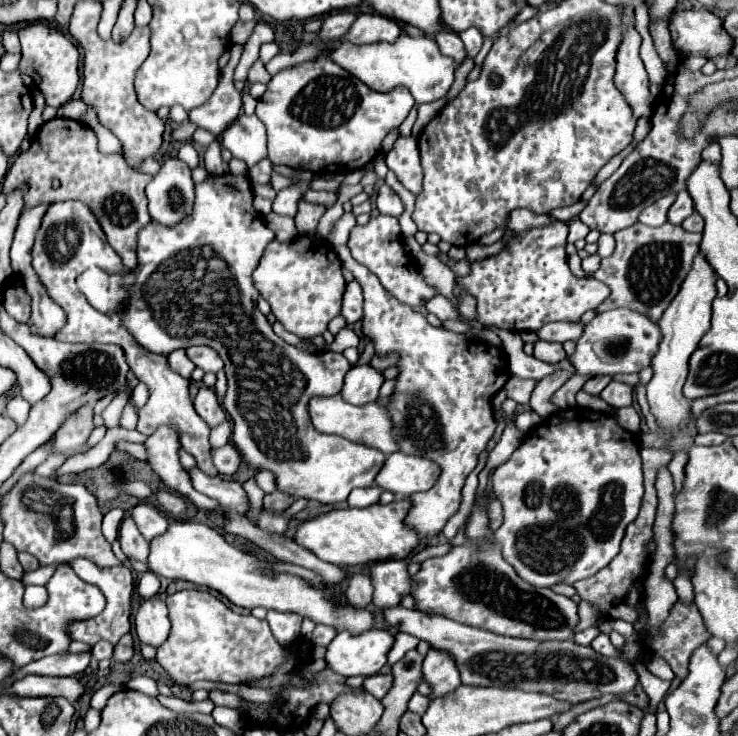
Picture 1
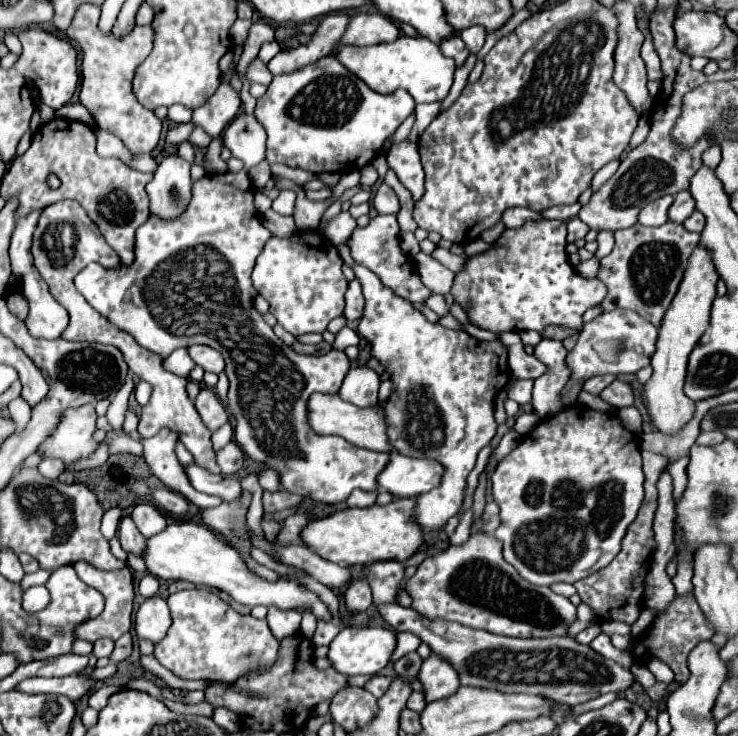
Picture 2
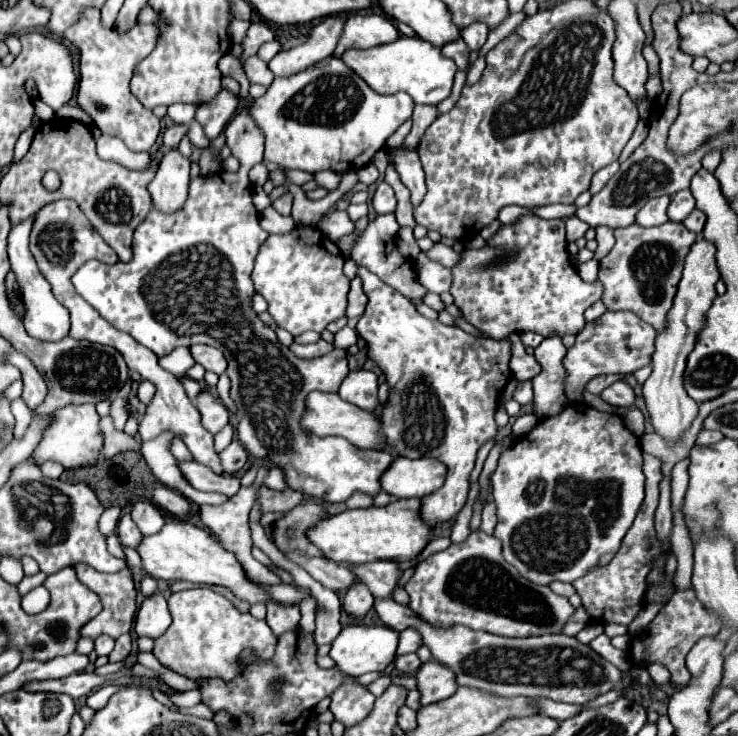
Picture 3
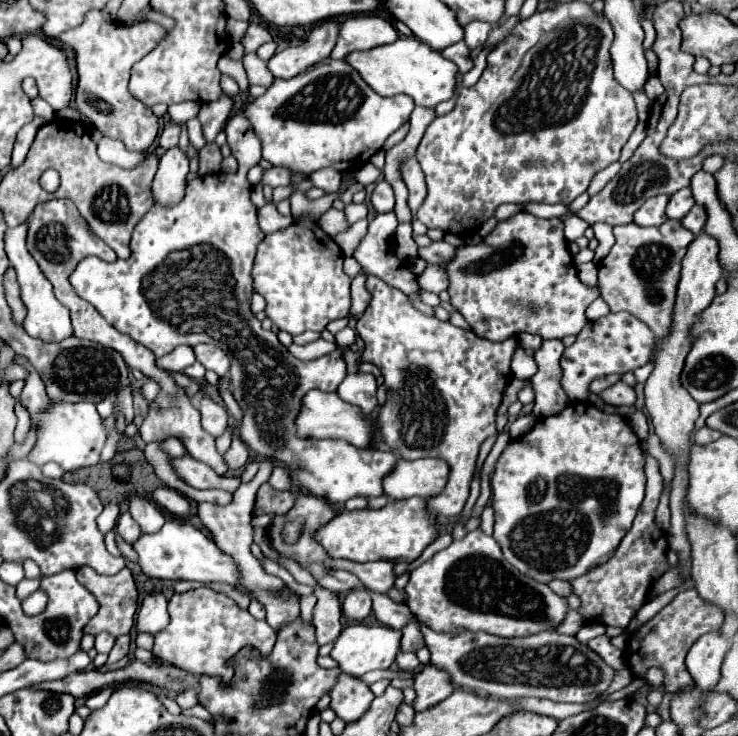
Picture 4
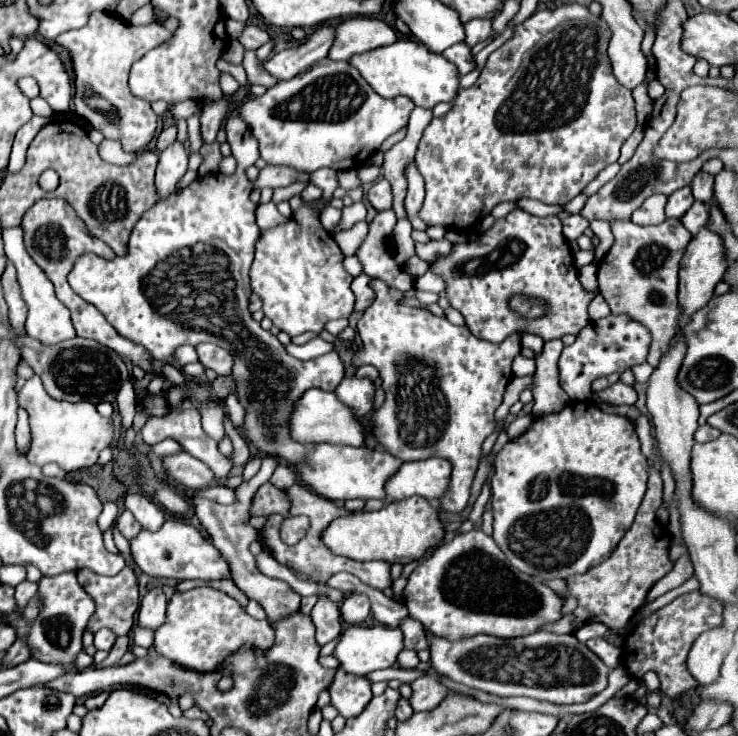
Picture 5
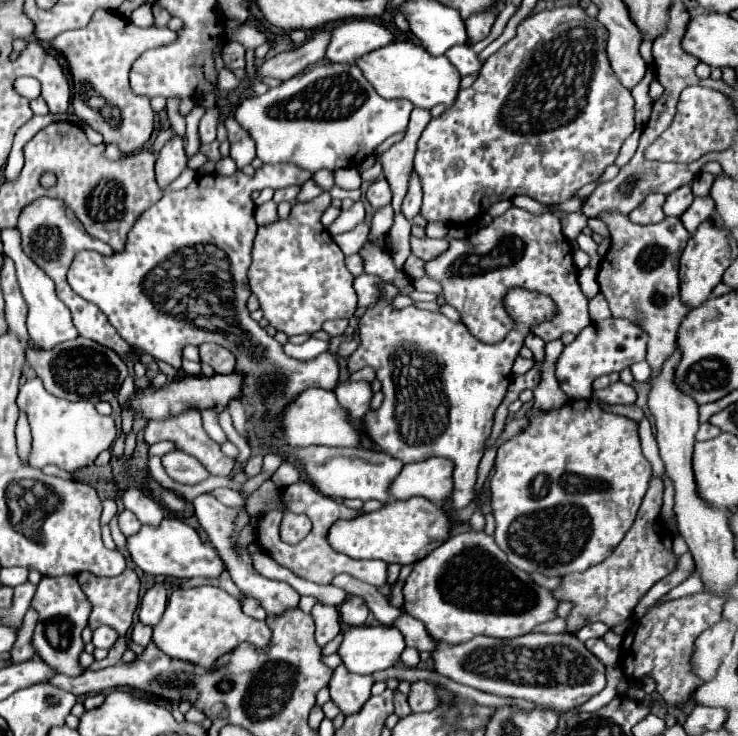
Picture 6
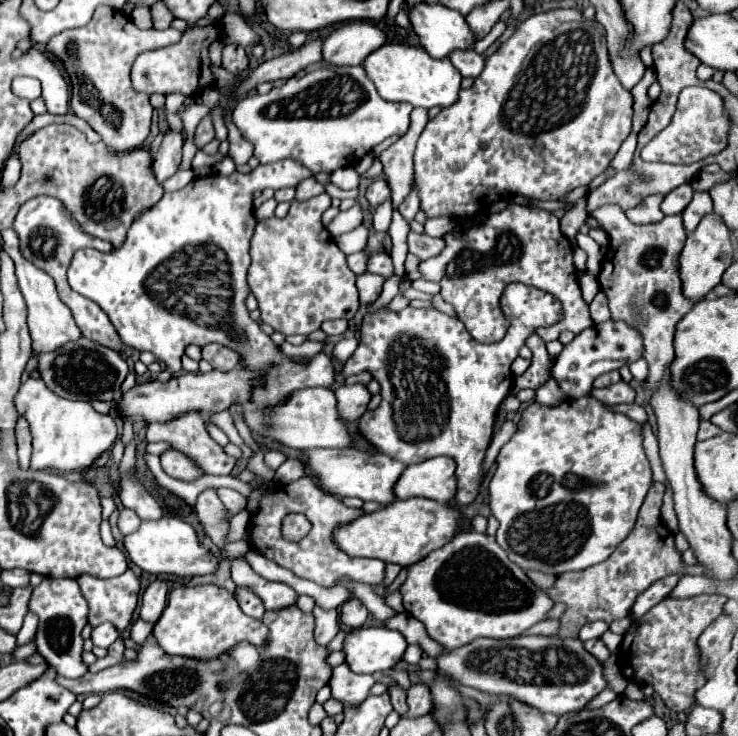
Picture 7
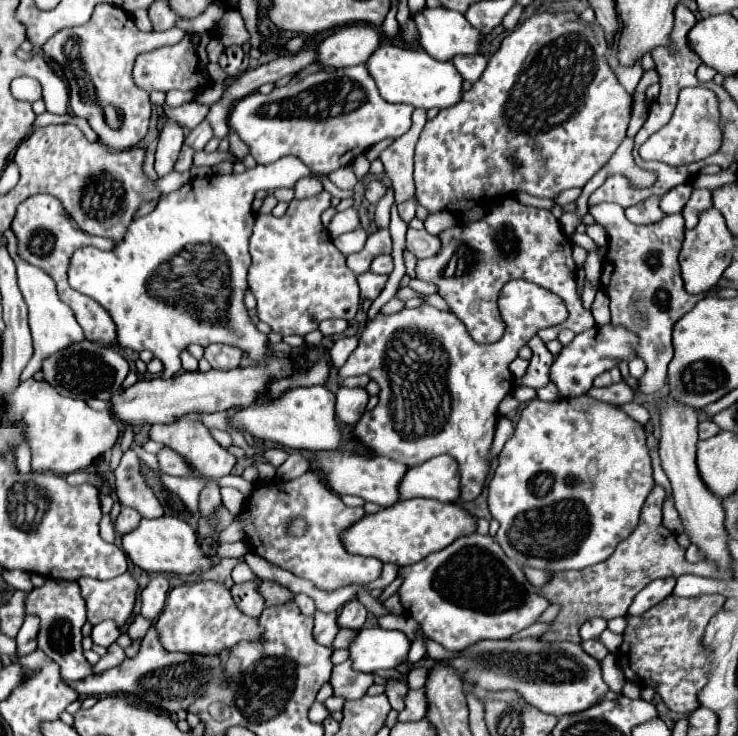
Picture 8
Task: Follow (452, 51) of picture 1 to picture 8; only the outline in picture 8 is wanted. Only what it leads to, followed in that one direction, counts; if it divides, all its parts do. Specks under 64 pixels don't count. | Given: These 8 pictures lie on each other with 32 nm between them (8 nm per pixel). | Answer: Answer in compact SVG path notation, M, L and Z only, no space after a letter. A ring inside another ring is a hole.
M470 54L470 56L454 56L452 64L458 68L458 72L462 74L464 80L478 80L480 74L486 68L486 56L482 54Z

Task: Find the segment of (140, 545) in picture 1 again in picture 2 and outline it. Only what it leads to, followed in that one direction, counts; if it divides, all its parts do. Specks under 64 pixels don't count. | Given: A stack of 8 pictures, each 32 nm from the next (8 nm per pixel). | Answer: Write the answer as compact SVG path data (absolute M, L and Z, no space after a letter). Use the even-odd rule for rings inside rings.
M124 516L122 522L120 522L120 528L118 528L118 540L122 544L122 550L126 554L136 554L138 558L142 558L144 554L144 546L146 546L146 540L144 536L140 534L140 530L136 528L136 524L132 522L130 516Z

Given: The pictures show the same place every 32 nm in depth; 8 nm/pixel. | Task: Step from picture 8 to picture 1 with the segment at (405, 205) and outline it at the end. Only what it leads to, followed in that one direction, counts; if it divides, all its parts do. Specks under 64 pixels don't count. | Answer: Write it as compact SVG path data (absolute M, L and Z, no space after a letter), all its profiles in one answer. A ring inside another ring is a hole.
M414 136L398 138L394 142L394 148L386 154L386 164L412 194L420 192L422 168L420 168L418 142Z

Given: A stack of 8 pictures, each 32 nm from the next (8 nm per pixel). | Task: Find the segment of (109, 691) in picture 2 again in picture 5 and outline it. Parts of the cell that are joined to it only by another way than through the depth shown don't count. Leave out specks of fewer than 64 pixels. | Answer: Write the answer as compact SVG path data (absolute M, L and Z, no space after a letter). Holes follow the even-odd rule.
M98 692L98 694L92 694L92 696L88 696L88 698L86 698L84 706L86 706L88 710L102 708L102 706L104 706L104 702L108 700L108 696L110 696L110 692Z

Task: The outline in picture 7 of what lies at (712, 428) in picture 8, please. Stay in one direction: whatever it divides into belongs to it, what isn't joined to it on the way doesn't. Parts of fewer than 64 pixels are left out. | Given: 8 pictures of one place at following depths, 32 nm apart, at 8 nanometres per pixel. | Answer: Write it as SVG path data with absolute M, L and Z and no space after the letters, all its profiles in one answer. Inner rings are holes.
M700 422L700 430L698 430L698 440L708 440L718 436L722 430L716 428L712 422Z

